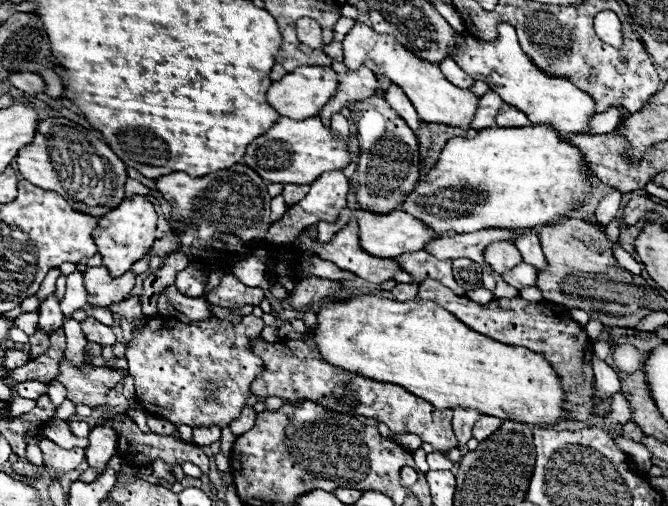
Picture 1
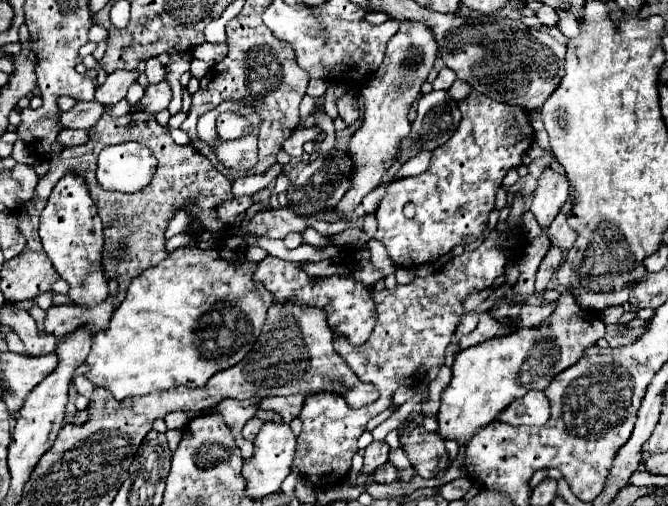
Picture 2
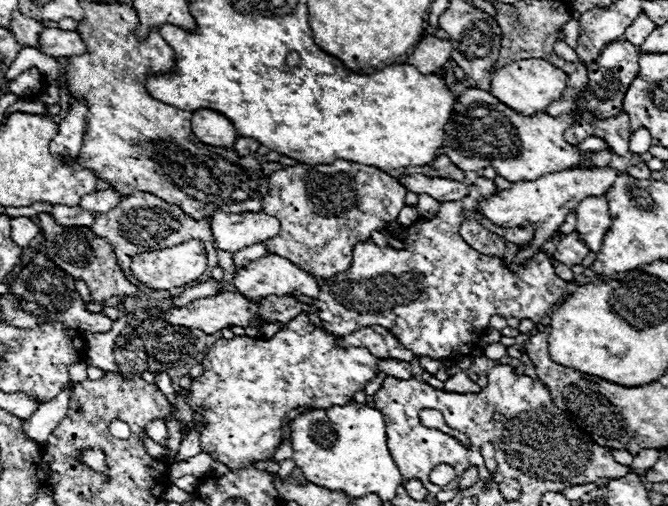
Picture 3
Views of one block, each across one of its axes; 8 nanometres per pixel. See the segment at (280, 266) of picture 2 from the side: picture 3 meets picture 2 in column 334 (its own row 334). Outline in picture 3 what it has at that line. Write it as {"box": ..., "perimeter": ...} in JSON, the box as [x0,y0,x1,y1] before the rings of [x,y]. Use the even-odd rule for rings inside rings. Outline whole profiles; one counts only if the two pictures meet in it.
{"box":[182,312,378,470],"perimeter":[[[300,312],[294,320],[290,320],[278,334],[270,340],[250,338],[250,336],[234,336],[232,340],[218,340],[210,346],[204,364],[202,378],[194,380],[192,386],[182,390],[194,412],[200,412],[206,418],[206,424],[200,432],[200,448],[208,452],[216,462],[226,464],[230,470],[248,468],[258,460],[272,458],[274,450],[282,442],[282,422],[288,410],[300,406],[312,406],[313,409],[326,409],[330,406],[344,406],[352,400],[352,396],[364,388],[368,380],[372,380],[378,358],[372,356],[366,348],[342,348],[326,330],[316,328],[306,312]]]}

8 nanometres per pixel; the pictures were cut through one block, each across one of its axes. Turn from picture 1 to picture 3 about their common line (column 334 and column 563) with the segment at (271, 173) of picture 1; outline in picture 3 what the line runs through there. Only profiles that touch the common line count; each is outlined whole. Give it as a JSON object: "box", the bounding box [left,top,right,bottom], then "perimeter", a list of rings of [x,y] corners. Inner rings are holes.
{"box":[440,86,580,182],"perimeter":[[[470,86],[458,94],[454,102],[452,116],[444,126],[446,136],[440,154],[448,156],[450,162],[464,172],[476,172],[492,166],[496,174],[508,182],[536,180],[544,174],[570,170],[580,164],[580,150],[564,140],[568,126],[572,126],[572,118],[568,114],[550,118],[542,112],[522,118],[522,114],[498,102],[498,98],[494,98],[488,90]]]}

